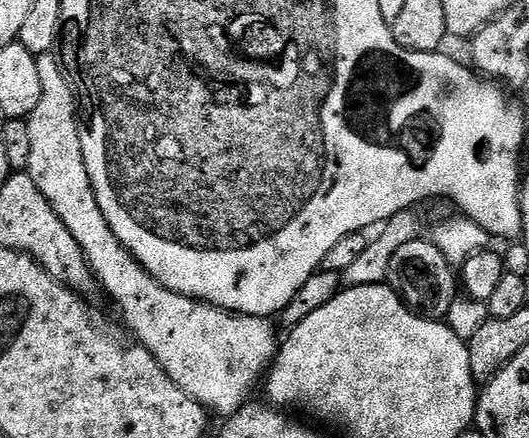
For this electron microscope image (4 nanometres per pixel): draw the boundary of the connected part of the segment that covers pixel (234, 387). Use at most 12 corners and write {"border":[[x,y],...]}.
{"border":[[52,54],[27,174],[123,327],[220,418],[278,351],[263,316],[170,291],[118,242]]}

